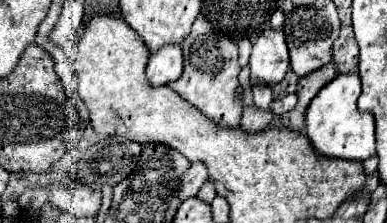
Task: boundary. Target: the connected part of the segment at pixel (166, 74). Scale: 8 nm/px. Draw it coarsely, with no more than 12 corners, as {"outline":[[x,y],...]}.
{"outline":[[182,46],[150,54],[146,76],[164,86],[182,76]]}

